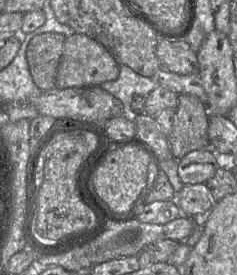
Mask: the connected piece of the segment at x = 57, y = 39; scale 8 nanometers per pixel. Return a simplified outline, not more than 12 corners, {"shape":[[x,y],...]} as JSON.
{"shape":[[45,32],[28,44],[29,71],[43,92],[55,88],[65,39]]}

